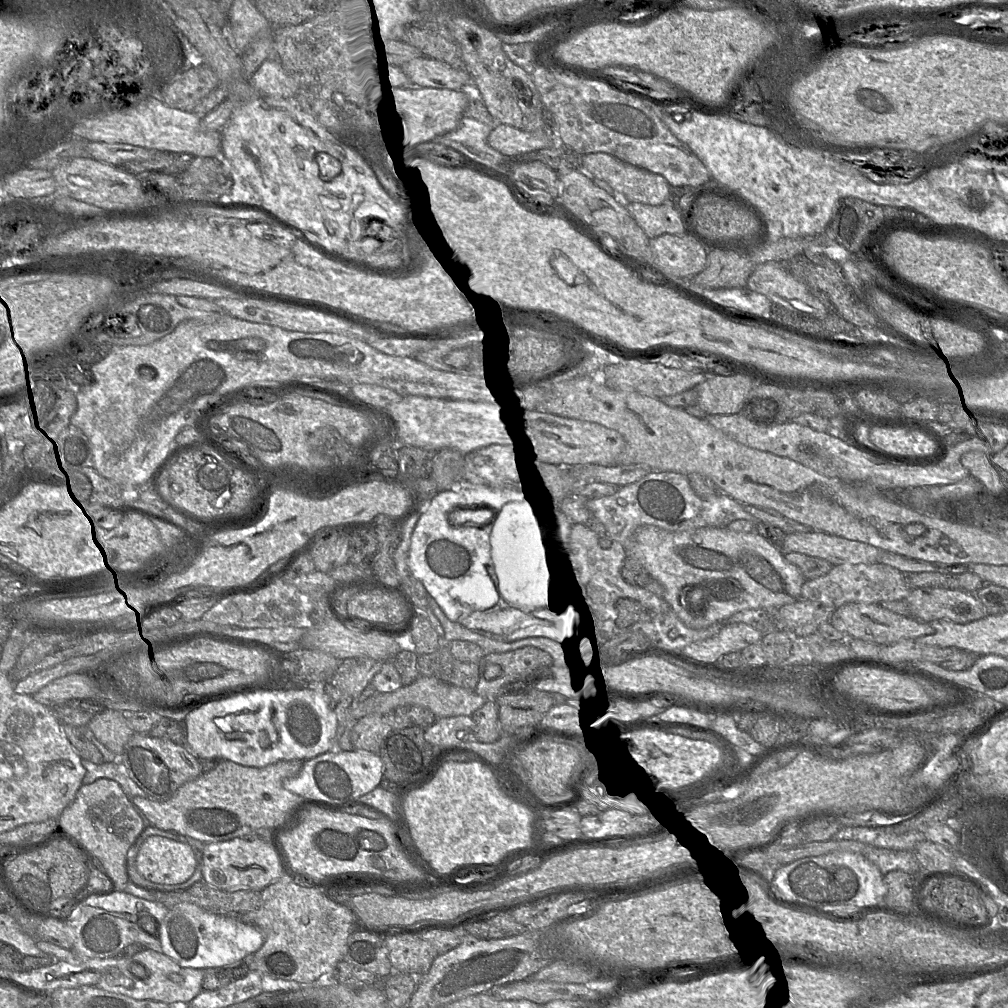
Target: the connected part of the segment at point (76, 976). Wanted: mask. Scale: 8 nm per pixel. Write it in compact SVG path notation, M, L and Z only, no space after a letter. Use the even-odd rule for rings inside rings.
M58 961L49 966L31 971L1 971L21 985L51 993L59 988L76 988L82 985L96 985L100 973L88 966L72 965Z

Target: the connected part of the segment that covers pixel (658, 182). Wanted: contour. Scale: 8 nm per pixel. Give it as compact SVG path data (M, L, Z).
M590 153L582 156L582 170L591 179L598 178L608 183L613 190L622 193L629 203L639 202L655 206L671 199L672 186L661 175L625 163L607 153Z

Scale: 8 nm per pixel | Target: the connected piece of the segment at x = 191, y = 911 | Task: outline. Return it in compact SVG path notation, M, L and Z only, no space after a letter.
M191 902L169 908L159 939L161 951L183 967L206 969L234 964L251 957L264 943L264 934L252 924L218 915Z

